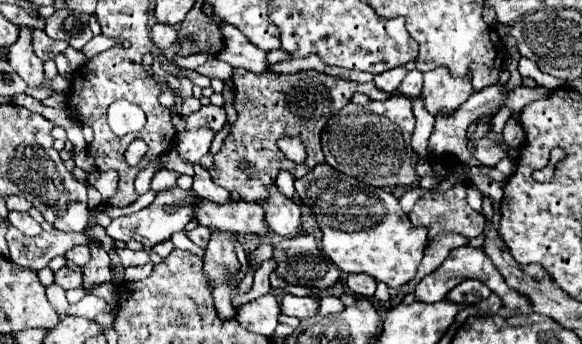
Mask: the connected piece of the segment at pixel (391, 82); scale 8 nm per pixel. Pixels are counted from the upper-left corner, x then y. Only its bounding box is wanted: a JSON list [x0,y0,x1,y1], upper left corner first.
[374,66,408,92]

